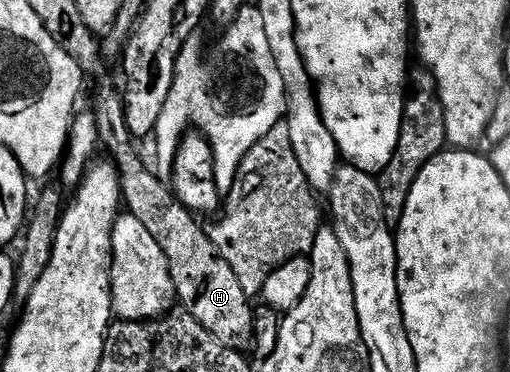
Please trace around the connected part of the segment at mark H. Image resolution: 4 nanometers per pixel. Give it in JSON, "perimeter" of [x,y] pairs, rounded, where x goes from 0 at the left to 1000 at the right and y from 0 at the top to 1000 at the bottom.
{"perimeter":[[[220,231],[200,234],[188,253],[184,304],[202,401],[227,411],[241,551],[292,616],[318,677],[325,680],[347,804],[359,817],[355,825],[380,849],[439,933],[484,949],[494,933],[498,898],[500,831],[496,815],[490,817],[492,798],[476,782],[467,742],[427,677],[410,621],[384,597],[386,583],[353,546],[337,505],[314,484],[316,470],[304,454],[298,460],[267,417],[269,384],[247,333],[241,250],[229,234],[227,242]]]}

